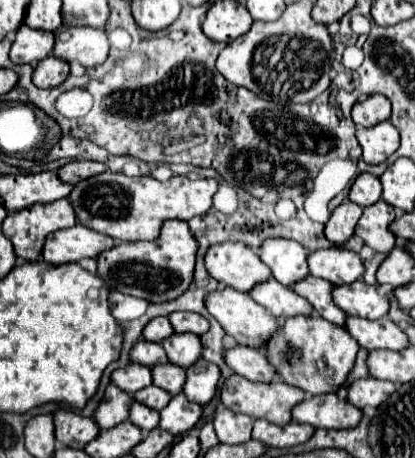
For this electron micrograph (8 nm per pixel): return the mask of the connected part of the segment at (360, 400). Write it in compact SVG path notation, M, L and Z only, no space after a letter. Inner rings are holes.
M365 378L365 380L357 380L351 384L347 400L357 408L365 408L365 406L377 408L395 390L397 390L397 384L393 384L393 382L377 380L377 378Z

